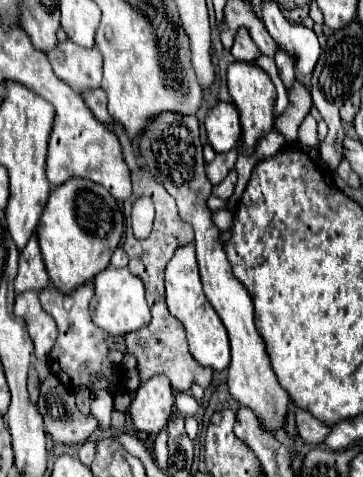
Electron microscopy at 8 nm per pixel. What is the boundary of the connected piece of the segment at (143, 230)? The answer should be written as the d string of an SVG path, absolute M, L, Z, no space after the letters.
M140 196L132 204L132 229L137 239L146 239L152 231L154 204L150 196Z

